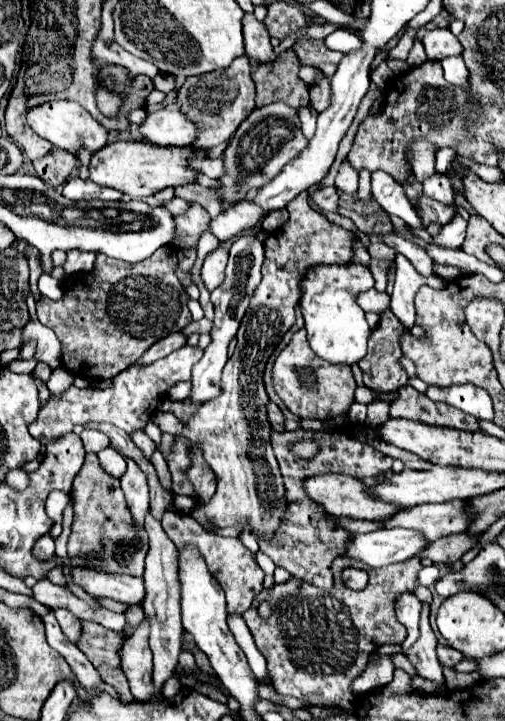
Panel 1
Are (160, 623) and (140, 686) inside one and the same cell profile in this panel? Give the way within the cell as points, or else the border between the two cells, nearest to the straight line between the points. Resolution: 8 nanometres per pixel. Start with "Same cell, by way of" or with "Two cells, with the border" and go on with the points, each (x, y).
Two cells, with the border (145, 619), (148, 620), (150, 626), (148, 641), (150, 651), (152, 652), (152, 663), (154, 666), (153, 684), (156, 690), (156, 694), (151, 701)

